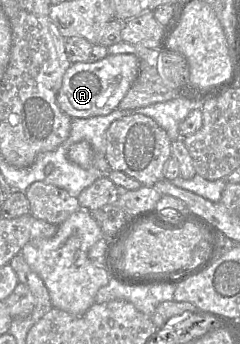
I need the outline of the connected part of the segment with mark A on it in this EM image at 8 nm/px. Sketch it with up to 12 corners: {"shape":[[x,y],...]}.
{"shape":[[134,54],[73,63],[57,103],[72,119],[108,115],[138,74]]}

